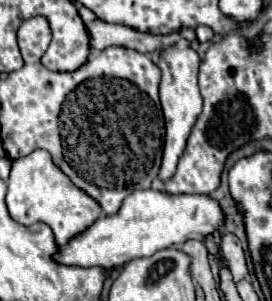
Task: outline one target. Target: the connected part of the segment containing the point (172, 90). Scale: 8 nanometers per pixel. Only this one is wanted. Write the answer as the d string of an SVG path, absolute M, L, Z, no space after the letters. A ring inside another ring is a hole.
M169 47L161 53L159 59L159 67L163 71L161 83L159 83L159 95L161 95L161 107L163 107L163 115L165 115L165 149L163 149L163 163L159 169L159 179L167 181L173 177L175 167L179 157L185 151L185 143L187 137L191 133L191 127L195 125L199 113L201 113L201 93L199 93L199 85L197 85L197 73L199 73L199 55L193 49L177 49L177 47Z

